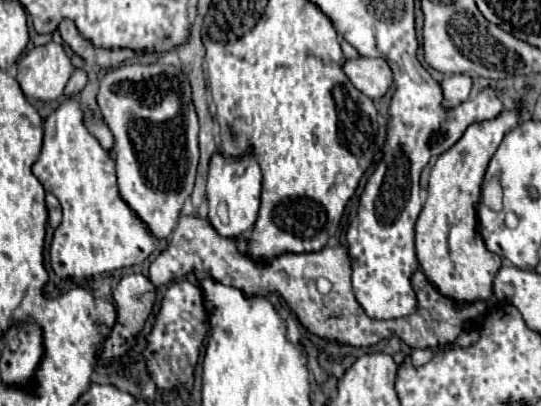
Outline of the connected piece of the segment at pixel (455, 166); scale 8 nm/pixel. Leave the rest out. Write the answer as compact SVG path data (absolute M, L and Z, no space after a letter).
M505 110L499 118L471 124L463 138L447 150L447 154L441 154L431 170L429 176L429 188L427 188L427 200L419 214L419 220L415 224L415 246L417 246L417 260L419 268L427 276L427 280L439 290L441 296L451 298L455 304L473 304L473 302L485 302L487 308L493 308L497 304L493 296L493 278L501 268L501 258L487 250L481 234L479 234L479 222L477 222L477 206L481 198L481 184L487 170L487 164L495 150L499 148L503 136L507 130L515 128L519 120L519 110Z

